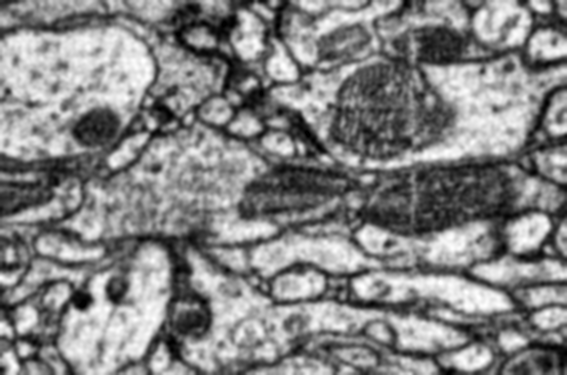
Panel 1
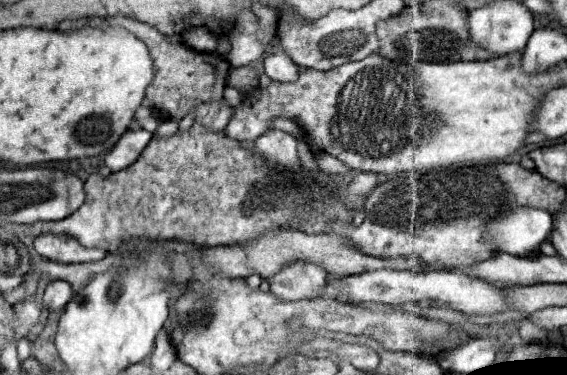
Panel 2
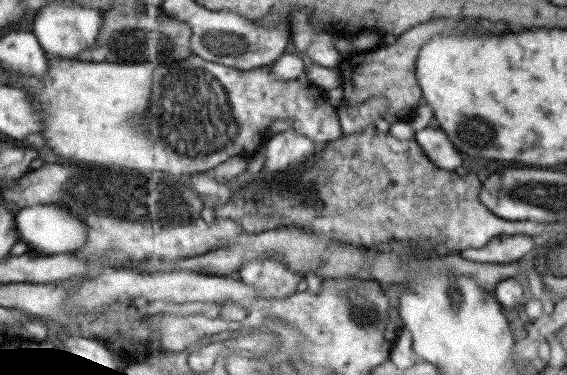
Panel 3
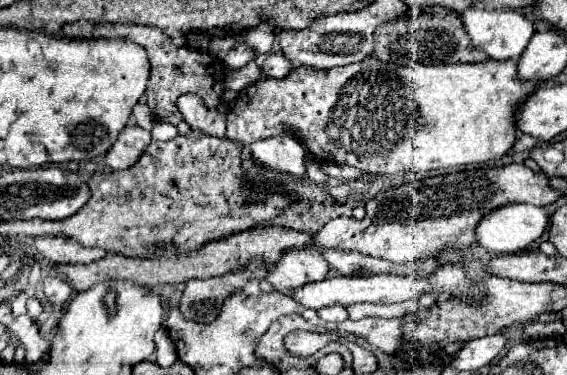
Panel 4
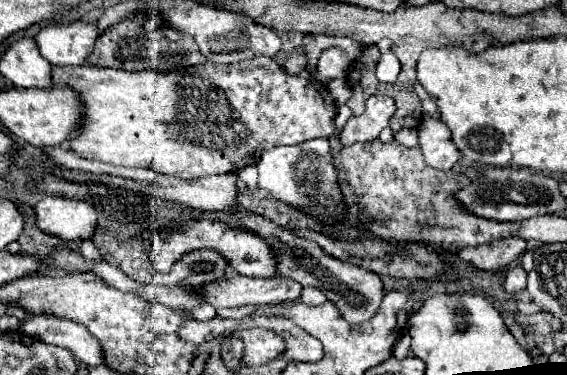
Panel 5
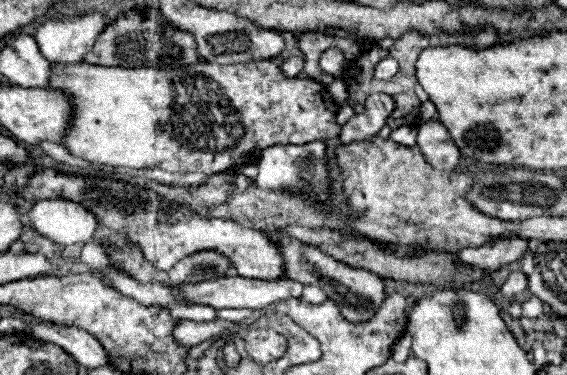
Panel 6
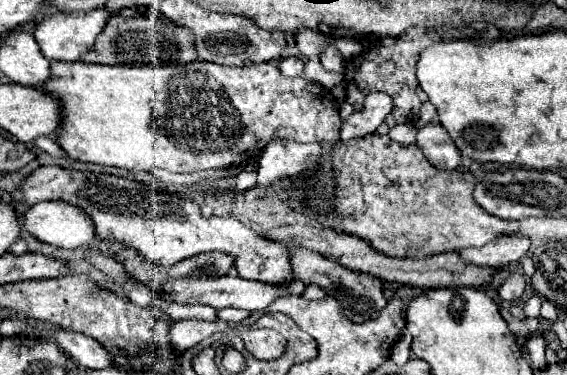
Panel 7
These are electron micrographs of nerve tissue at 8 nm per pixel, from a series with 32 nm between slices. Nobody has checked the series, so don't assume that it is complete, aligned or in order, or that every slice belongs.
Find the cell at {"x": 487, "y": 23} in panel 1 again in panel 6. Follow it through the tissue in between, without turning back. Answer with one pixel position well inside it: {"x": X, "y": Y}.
{"x": 61, "y": 41}

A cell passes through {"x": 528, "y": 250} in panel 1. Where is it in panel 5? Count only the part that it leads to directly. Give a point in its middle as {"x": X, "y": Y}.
{"x": 73, "y": 219}

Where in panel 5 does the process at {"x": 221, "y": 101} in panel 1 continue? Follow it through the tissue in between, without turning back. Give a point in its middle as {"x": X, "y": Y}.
{"x": 381, "y": 109}

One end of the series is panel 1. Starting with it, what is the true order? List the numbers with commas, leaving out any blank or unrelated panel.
1, 2, 3, 4, 7, 6, 5

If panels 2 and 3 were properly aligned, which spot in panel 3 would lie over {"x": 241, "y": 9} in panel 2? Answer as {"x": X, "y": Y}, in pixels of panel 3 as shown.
{"x": 325, "y": 9}

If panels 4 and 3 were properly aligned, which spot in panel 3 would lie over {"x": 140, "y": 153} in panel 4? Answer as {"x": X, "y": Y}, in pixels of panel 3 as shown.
{"x": 426, "y": 153}

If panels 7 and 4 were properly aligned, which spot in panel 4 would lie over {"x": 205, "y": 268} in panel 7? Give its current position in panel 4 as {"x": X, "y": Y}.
{"x": 361, "y": 268}

